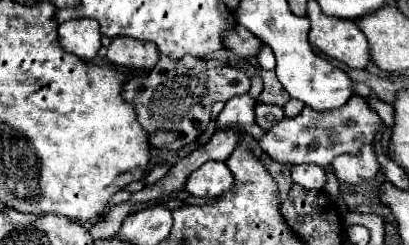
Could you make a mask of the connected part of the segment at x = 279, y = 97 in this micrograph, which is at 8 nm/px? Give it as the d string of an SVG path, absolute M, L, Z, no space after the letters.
M248 57L246 60L256 68L257 71L260 71L260 77L264 81L264 91L260 93L260 101L262 103L274 103L274 105L280 105L284 107L290 99L290 95L286 93L286 89L280 85L280 81L276 79L276 73L274 71L264 71L258 67L258 62L256 57Z

